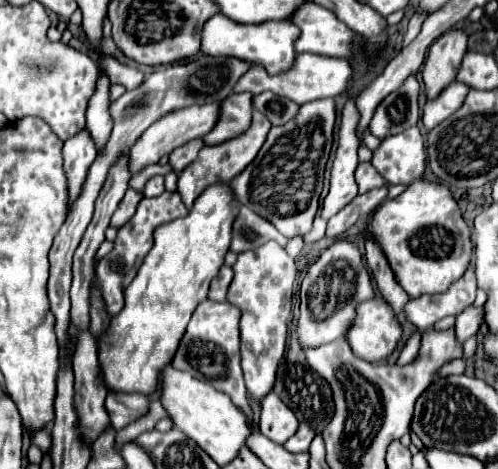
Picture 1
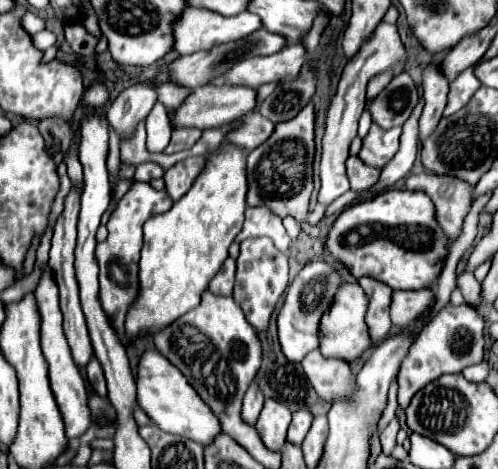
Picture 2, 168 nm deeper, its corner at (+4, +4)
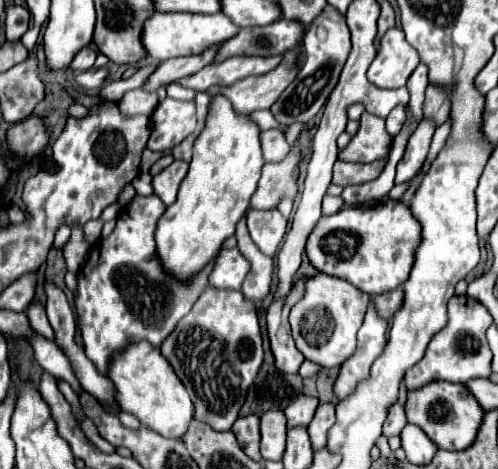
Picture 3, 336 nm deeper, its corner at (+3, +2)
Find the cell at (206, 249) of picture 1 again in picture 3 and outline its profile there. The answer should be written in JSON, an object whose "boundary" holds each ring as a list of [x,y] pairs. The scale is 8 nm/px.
{"boundary":[[[214,95],[210,99],[204,129],[194,139],[192,153],[194,155],[192,155],[188,173],[180,183],[178,199],[164,211],[164,215],[158,221],[158,227],[156,227],[158,257],[160,257],[162,265],[178,279],[188,279],[190,275],[198,273],[210,259],[214,259],[218,255],[224,239],[234,235],[236,223],[244,217],[244,213],[250,205],[250,197],[256,191],[256,185],[260,179],[260,169],[264,165],[258,125],[248,115],[238,115],[224,95]]]}

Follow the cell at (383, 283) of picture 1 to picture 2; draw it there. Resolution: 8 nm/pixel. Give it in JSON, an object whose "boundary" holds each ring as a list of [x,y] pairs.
{"boundary":[[[361,277],[359,285],[365,289],[365,293],[369,297],[369,309],[367,309],[365,321],[371,331],[371,341],[373,341],[373,345],[377,345],[391,331],[389,307],[391,307],[393,289],[371,277]]]}

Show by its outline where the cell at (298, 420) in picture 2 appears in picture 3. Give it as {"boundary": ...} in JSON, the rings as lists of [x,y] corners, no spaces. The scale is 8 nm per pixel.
{"boundary":[[[298,395],[286,409],[284,415],[288,419],[288,427],[296,427],[296,425],[308,425],[316,413],[318,407],[318,399],[310,397],[310,395]]]}

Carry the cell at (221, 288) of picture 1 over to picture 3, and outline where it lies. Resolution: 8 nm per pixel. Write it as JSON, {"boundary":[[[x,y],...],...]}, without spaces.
{"boundary":[[[238,247],[222,249],[216,259],[216,267],[210,275],[210,285],[216,289],[240,289],[246,275],[248,261],[238,251]]]}

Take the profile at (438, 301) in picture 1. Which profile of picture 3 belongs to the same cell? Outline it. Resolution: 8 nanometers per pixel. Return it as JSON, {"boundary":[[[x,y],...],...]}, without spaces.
{"boundary":[[[398,287],[398,289],[392,289],[392,291],[380,293],[380,295],[372,295],[370,301],[372,301],[376,313],[378,313],[382,319],[390,321],[392,315],[398,311],[400,303],[402,303],[402,289]]]}

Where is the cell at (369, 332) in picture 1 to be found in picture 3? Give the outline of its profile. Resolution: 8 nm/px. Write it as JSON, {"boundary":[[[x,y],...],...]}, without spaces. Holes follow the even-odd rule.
{"boundary":[[[318,273],[314,277],[308,277],[304,281],[304,295],[302,299],[292,307],[290,311],[290,327],[292,327],[292,337],[296,341],[296,347],[302,351],[302,355],[308,359],[308,361],[314,361],[318,363],[320,367],[340,367],[350,355],[352,351],[356,349],[356,333],[358,329],[362,327],[364,323],[364,313],[366,313],[366,307],[368,307],[368,293],[356,289],[354,285],[346,283],[344,279],[338,279],[338,277],[330,277],[326,273]],[[318,305],[324,305],[332,319],[334,319],[334,333],[332,337],[328,337],[328,341],[324,341],[322,345],[310,345],[302,335],[300,335],[300,321],[304,319],[306,315],[306,309],[312,309],[312,307],[318,307]]]}

